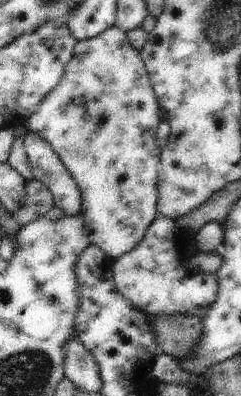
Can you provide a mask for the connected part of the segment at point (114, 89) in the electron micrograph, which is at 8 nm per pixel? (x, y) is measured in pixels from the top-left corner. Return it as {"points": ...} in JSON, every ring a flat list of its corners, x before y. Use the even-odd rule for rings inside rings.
{"points":[[115,25,99,33,96,37,80,40,74,48,73,56,66,64,64,75,38,104,36,111,24,123,30,132,38,133,44,141,47,141,52,149,60,156,62,163,74,178,81,191,81,215,84,222,85,231,92,245,97,245,110,259,124,255,133,250,139,241,144,237,149,225,159,216,156,209,158,201,158,170,161,147,156,144,156,131,158,124,162,121,159,116,161,107,159,106,156,94,152,89,152,84,145,68,145,63,140,57,139,51,134,49,127,40,127,33,118,29]]}

